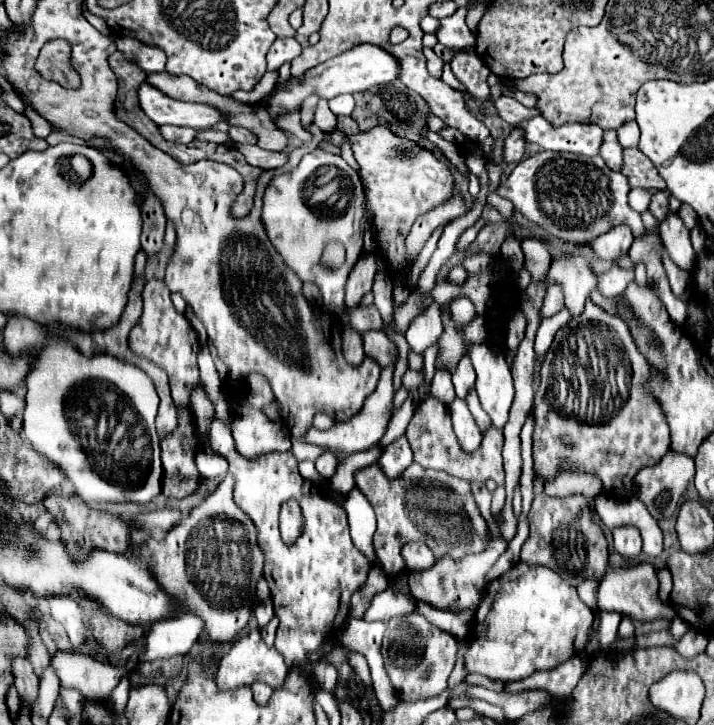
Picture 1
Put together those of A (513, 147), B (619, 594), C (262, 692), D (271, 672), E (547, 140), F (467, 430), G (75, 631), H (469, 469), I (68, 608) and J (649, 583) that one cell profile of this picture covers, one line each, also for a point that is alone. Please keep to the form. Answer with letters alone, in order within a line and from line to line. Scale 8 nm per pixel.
A
B J
C
D
E
F
G I
H

